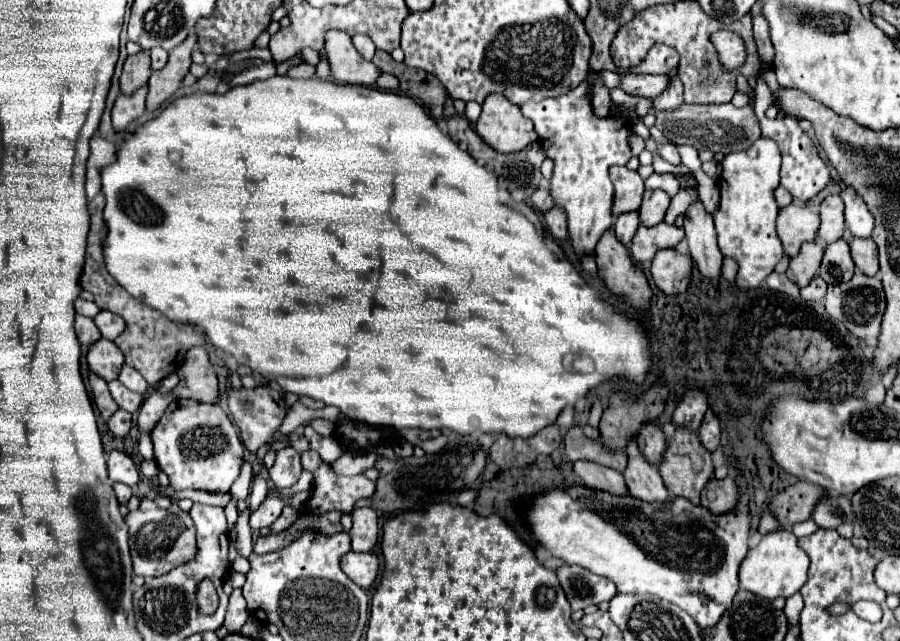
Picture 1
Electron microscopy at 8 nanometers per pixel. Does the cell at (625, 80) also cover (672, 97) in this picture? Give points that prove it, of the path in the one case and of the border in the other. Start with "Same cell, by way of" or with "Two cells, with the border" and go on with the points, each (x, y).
Two cells, with the border (653, 99), (654, 97), (657, 97), (660, 93), (662, 93), (662, 91), (666, 89), (666, 87), (669, 85), (668, 74)

